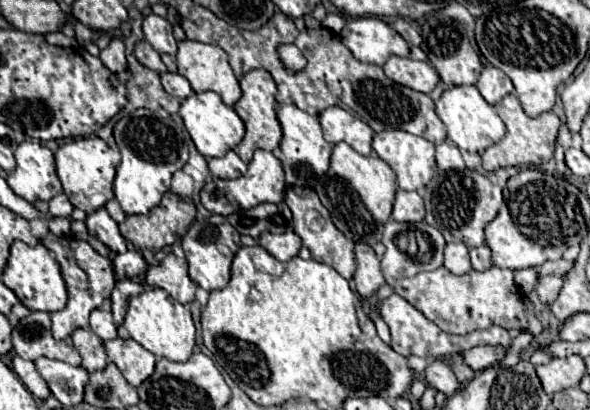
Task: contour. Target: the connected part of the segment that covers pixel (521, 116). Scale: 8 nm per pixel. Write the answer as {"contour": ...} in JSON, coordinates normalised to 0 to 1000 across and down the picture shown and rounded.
{"contour":[[[858,232],[841,256],[841,271],[858,305],[858,329],[817,373],[817,407],[824,417],[841,417],[851,407],[868,407],[868,402],[915,402],[939,383],[939,349],[942,349],[949,290],[936,271],[919,276],[912,285],[895,285],[885,271],[875,232]]]}

